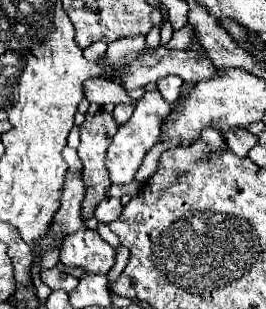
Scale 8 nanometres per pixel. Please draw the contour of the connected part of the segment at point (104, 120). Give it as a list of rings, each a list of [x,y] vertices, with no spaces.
[[[103,110],[97,114],[87,114],[85,122],[81,124],[79,158],[85,168],[85,182],[89,184],[89,196],[85,196],[85,208],[81,214],[83,218],[93,216],[95,206],[105,198],[105,190],[111,186],[103,166],[103,158],[117,128],[119,126],[113,116]]]

